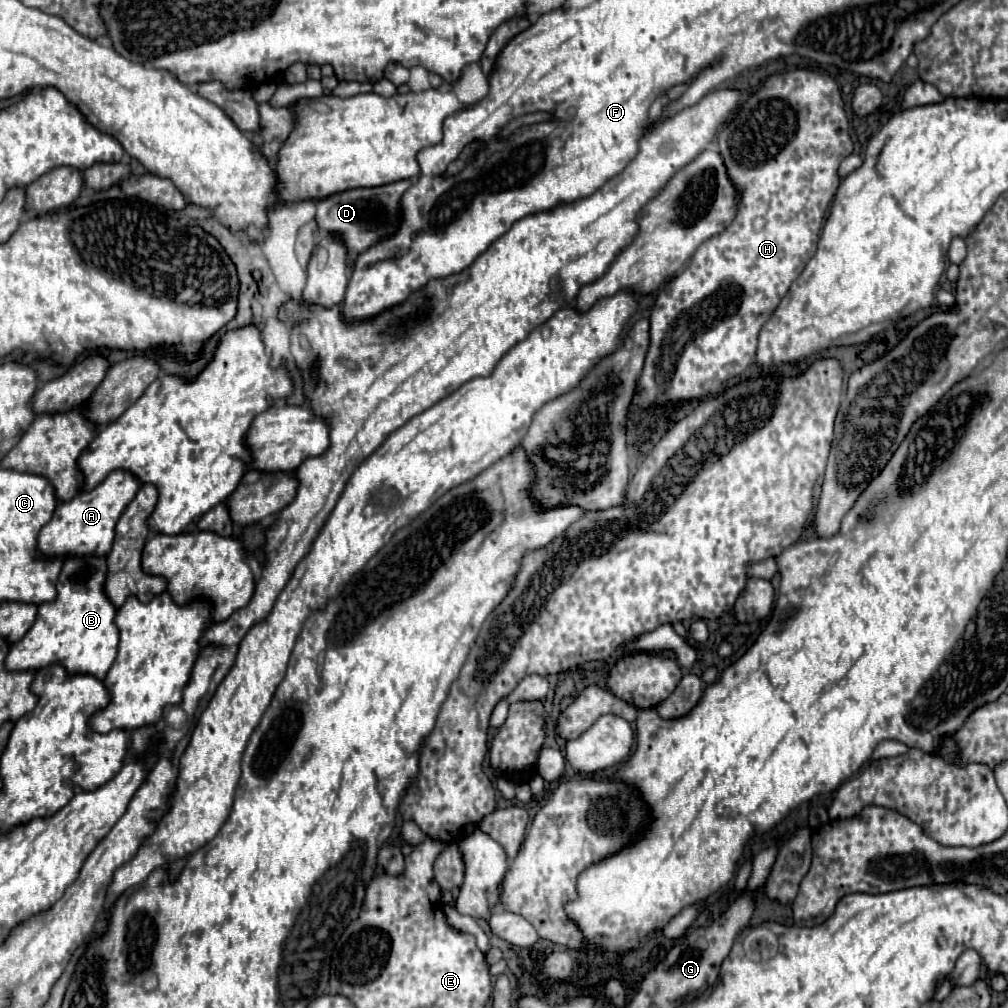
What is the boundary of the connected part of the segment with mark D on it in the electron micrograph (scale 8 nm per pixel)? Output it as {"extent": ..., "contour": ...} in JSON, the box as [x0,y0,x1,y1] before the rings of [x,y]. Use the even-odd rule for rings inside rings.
{"extent":[313,179,411,267],"contour":[[[403,179],[403,181],[375,187],[375,191],[371,191],[371,187],[369,189],[347,189],[347,191],[323,197],[323,199],[313,199],[317,207],[317,213],[315,213],[317,227],[331,233],[335,239],[339,239],[345,245],[347,265],[353,267],[361,253],[393,237],[395,231],[399,231],[401,197],[409,187],[411,187],[411,181]]]}

